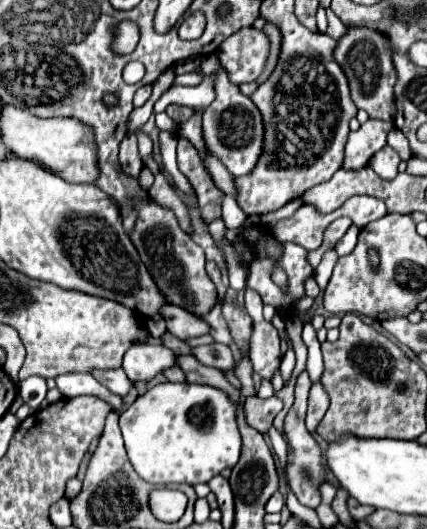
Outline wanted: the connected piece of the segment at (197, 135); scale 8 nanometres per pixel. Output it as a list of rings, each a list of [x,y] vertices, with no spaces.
[[[197,116],[191,120],[191,122],[185,122],[185,124],[181,124],[179,126],[179,130],[177,130],[181,136],[185,136],[185,138],[189,138],[191,140],[191,144],[199,150],[199,154],[201,154],[201,158],[203,158],[203,140],[201,140],[201,122],[197,122]]]

